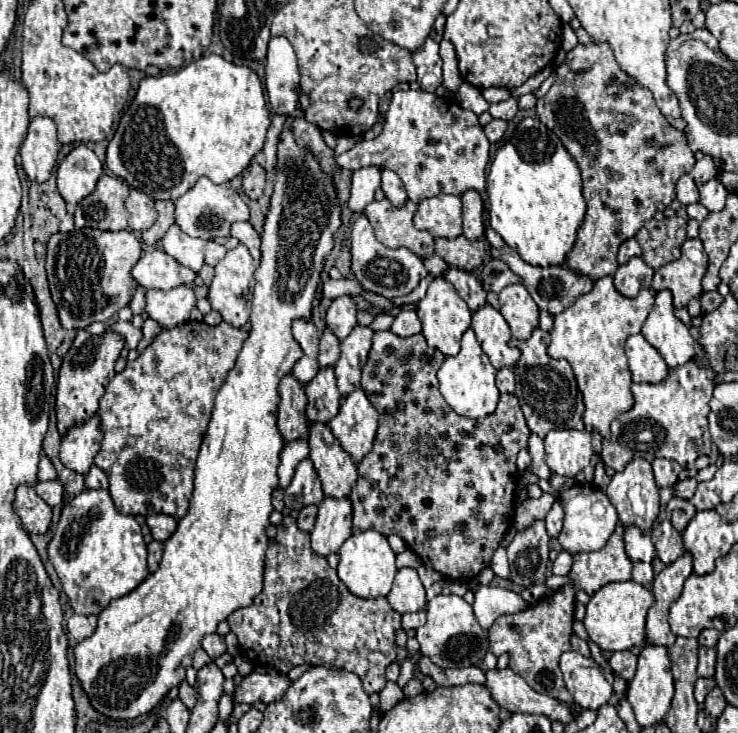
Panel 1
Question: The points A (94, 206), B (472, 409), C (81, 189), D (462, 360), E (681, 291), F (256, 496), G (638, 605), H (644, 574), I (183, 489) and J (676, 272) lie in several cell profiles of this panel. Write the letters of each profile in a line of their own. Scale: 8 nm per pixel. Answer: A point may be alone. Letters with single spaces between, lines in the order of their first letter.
A
B D
C
E J
F
G
H
I

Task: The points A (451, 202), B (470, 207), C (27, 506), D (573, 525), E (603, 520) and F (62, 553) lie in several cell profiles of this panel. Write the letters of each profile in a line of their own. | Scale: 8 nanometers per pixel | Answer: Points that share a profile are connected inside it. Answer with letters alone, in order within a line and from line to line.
A
B
C
D E
F

